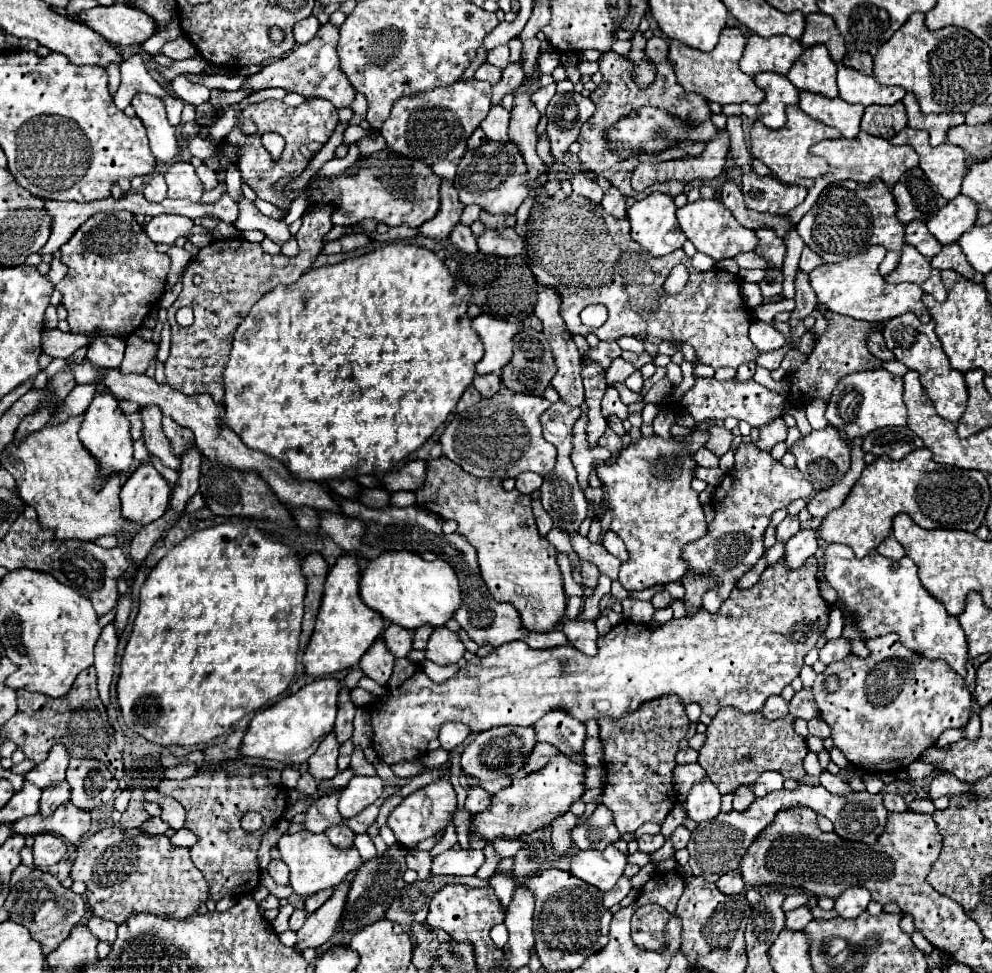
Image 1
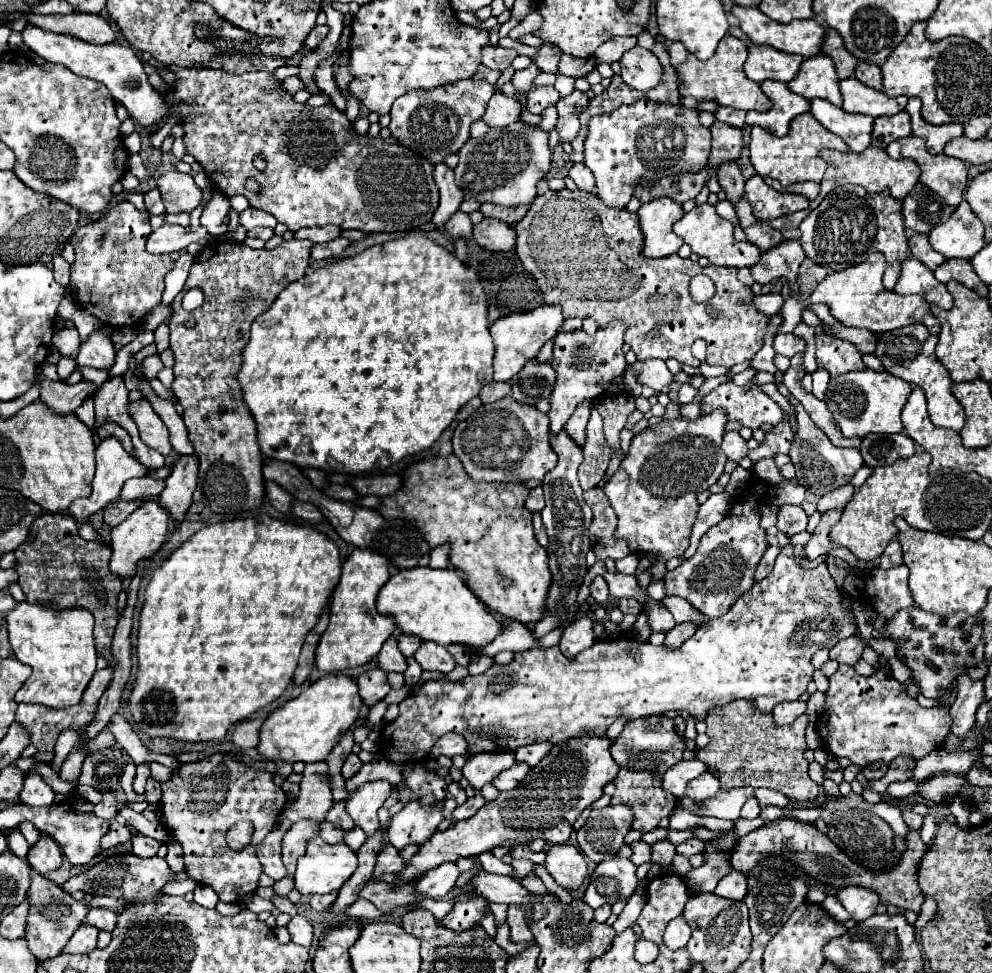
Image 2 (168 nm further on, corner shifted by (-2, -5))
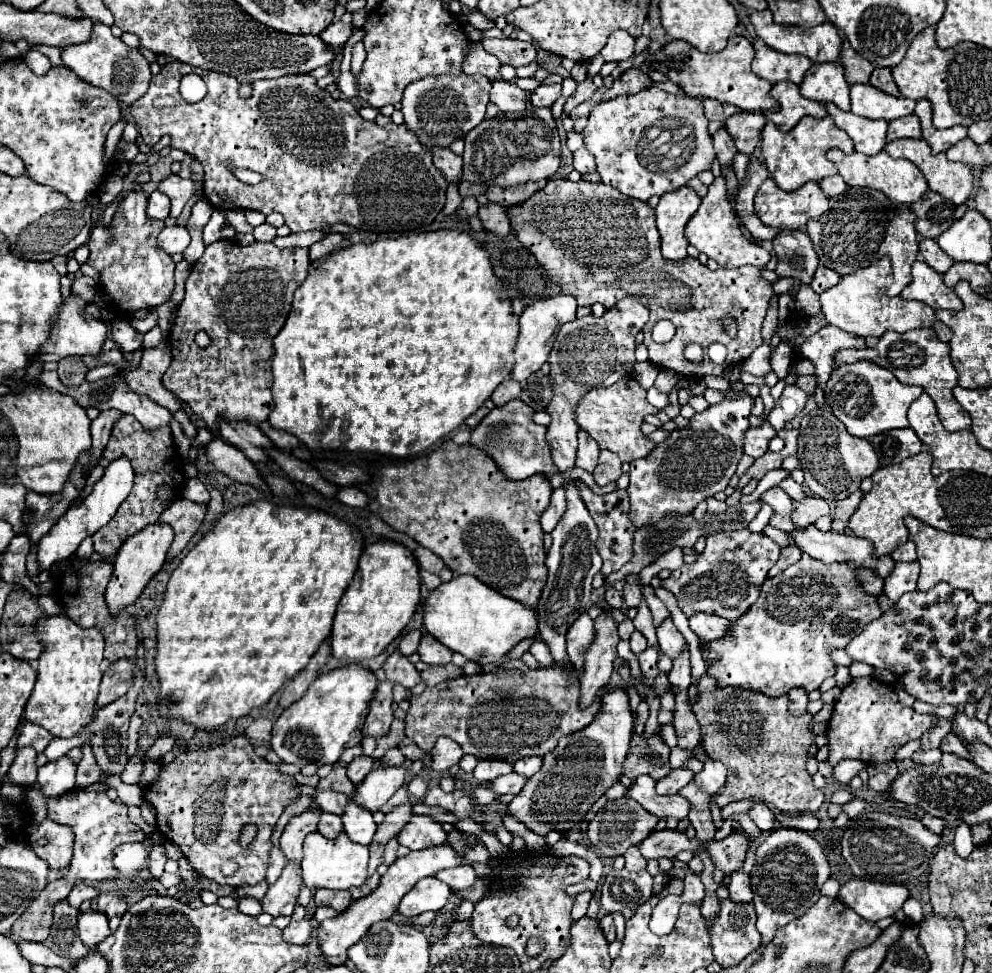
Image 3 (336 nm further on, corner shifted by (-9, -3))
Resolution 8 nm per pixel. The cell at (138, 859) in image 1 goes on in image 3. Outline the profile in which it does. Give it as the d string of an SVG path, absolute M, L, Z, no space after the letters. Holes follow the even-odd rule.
M80 884L80 886L74 886L74 888L72 888L72 892L68 894L66 900L70 902L70 906L74 906L74 908L78 910L84 900L92 900L94 896L98 896L98 890L96 890L96 888L88 888L88 886Z

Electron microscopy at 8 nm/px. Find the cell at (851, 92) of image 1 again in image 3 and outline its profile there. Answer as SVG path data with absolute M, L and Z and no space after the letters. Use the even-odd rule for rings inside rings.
M870 84L850 86L850 100L854 114L864 118L882 118L888 122L912 114L916 106L916 100L888 96Z

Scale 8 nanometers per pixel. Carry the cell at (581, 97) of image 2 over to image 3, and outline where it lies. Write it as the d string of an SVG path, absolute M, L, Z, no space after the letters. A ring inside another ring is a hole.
M584 80L584 82L580 82L578 84L578 88L576 88L576 92L568 98L568 102L564 104L564 110L566 112L570 112L574 106L578 106L580 102L584 102L584 100L588 100L592 94L596 92L596 86L594 86L594 82L592 80Z

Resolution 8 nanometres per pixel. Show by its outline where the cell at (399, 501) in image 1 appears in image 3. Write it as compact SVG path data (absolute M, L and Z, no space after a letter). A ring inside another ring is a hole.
M354 486L338 488L338 490L336 490L336 498L338 498L342 504L352 506L352 508L364 508L364 506L368 504L366 494L364 494L360 488L354 488Z

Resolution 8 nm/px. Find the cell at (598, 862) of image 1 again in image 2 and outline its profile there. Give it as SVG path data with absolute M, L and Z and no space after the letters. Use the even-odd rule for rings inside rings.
M613 856L611 860L597 864L583 900L587 900L591 908L599 908L601 904L615 904L617 900L629 898L635 886L635 864L631 864L629 858Z

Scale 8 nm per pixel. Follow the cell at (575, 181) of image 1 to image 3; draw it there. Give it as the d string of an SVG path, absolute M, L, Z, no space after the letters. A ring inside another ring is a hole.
M580 148L574 152L574 168L580 172L580 174L586 174L586 172L594 172L596 170L596 162L594 162L594 156L586 150L586 148Z

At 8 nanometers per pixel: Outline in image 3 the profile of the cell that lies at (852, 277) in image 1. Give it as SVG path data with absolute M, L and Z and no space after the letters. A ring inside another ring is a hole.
M882 258L876 264L858 270L856 274L850 276L842 276L842 280L820 294L820 304L822 304L822 312L828 320L828 324L856 334L856 336L874 336L880 338L884 332L894 330L894 332L908 332L908 330L916 330L916 328L932 328L938 338L942 342L950 342L952 332L950 328L946 328L942 322L938 322L934 310L922 302L916 300L904 300L900 296L886 296L884 288L888 286L888 276L890 276L890 258Z

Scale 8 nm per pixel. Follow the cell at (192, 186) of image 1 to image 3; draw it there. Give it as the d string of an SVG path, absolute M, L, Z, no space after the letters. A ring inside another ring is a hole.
M170 174L168 178L164 178L158 184L158 190L170 198L170 216L178 218L184 204L188 202L188 198L194 192L194 184L192 184L192 180L182 180L180 176Z

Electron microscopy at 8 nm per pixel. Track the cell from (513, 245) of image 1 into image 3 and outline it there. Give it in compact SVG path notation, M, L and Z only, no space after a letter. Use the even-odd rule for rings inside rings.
M488 202L486 206L478 208L478 216L482 220L482 226L486 230L494 232L496 236L506 238L510 234L510 220L508 220L508 216L506 216L502 206L498 206L494 202Z

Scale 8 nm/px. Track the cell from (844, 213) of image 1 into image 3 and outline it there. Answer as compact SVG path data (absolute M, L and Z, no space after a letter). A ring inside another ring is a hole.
M850 188L846 194L830 198L830 210L820 220L808 222L806 232L820 262L840 276L854 274L886 254L892 260L894 274L894 292L890 296L898 296L912 282L910 268L918 258L918 232L914 224L916 216L908 206L896 206L876 190Z

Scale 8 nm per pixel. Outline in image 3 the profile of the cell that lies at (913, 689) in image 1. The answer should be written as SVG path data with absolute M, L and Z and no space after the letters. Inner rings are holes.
M854 678L834 704L828 722L828 764L834 768L840 760L854 758L866 764L880 764L894 760L898 748L920 738L932 726L930 714L916 714L912 708L900 704L896 692L874 678Z

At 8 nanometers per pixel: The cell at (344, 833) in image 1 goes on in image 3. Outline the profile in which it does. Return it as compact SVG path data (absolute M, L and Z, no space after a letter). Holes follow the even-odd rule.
M322 812L322 818L318 822L318 832L324 834L326 838L336 838L342 832L342 822L340 816L330 814L330 812Z

